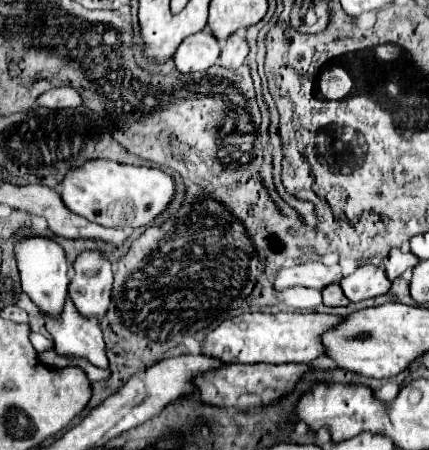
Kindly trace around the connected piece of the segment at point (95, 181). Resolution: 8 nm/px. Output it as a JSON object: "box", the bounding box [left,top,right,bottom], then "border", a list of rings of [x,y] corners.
{"box":[60,159,174,229],"border":[[[96,159],[86,161],[82,167],[72,169],[60,181],[62,203],[76,215],[86,217],[88,221],[100,223],[114,229],[136,229],[150,225],[156,215],[164,211],[168,201],[174,195],[174,179],[160,169],[122,165],[116,161]]]}

